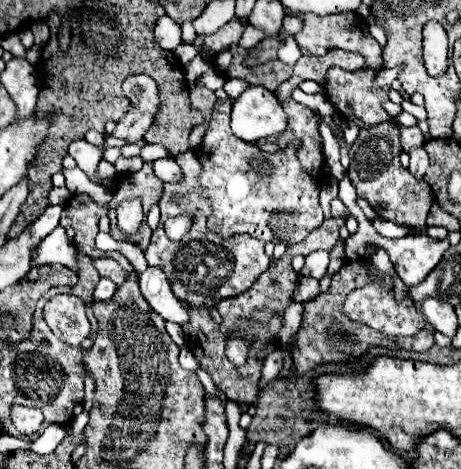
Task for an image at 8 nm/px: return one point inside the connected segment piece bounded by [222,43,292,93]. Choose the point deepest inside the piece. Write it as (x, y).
(271, 75)

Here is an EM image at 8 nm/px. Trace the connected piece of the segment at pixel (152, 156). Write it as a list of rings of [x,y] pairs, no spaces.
[[[146,145],[146,147],[142,149],[142,159],[144,159],[144,161],[156,161],[156,159],[160,159],[160,157],[170,157],[170,155],[168,155],[168,149],[164,149],[164,147],[160,147],[160,145]]]

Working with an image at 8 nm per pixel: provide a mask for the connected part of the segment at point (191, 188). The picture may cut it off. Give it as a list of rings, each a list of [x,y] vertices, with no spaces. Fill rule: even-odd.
[[[187,151],[175,160],[182,169],[184,179],[178,184],[164,184],[164,193],[160,199],[160,211],[162,211],[160,227],[152,231],[150,245],[144,251],[144,255],[150,267],[160,267],[166,273],[170,287],[180,301],[184,301],[188,307],[208,309],[212,319],[220,323],[222,319],[216,311],[216,305],[222,299],[236,297],[244,293],[248,287],[252,287],[258,275],[270,267],[270,257],[266,257],[264,253],[264,241],[258,241],[250,235],[232,235],[228,239],[222,239],[220,235],[208,231],[206,219],[212,213],[212,207],[211,200],[206,197],[203,189],[198,185],[202,165],[194,151]],[[175,195],[181,197],[179,203],[174,200]],[[190,210],[195,210],[195,217],[193,229],[189,232],[189,240],[202,241],[204,247],[182,247],[182,241],[180,243],[170,241],[164,233],[164,221],[168,217],[188,213]]]

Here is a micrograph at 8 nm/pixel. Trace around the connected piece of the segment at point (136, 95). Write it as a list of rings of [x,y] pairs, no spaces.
[[[138,73],[130,75],[122,83],[122,93],[130,101],[130,111],[118,121],[114,129],[114,137],[126,137],[130,143],[136,143],[144,137],[152,119],[156,115],[156,107],[160,105],[158,99],[158,85],[150,79],[150,75]]]

